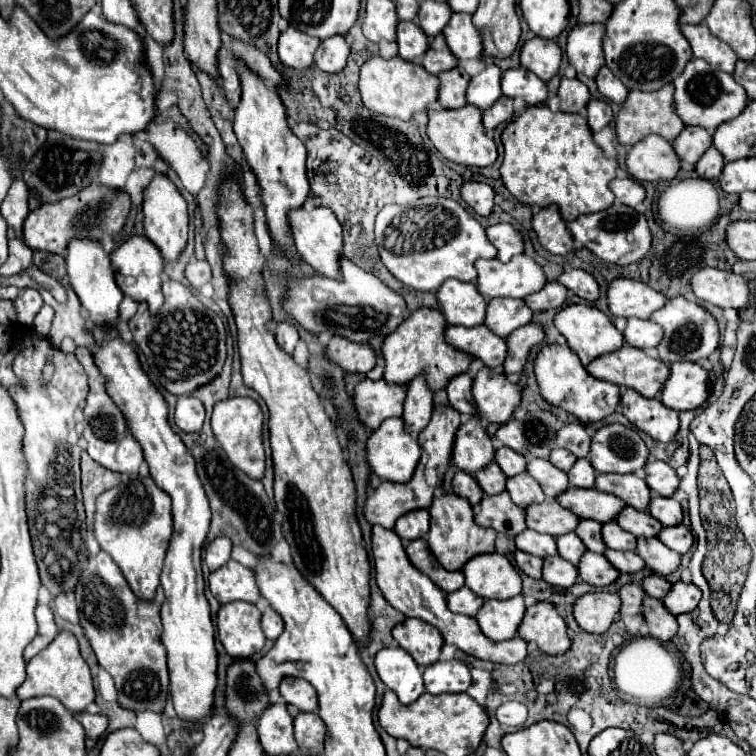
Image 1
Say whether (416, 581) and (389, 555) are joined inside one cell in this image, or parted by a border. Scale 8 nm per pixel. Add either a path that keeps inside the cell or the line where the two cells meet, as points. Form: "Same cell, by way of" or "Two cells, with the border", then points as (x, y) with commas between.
Same cell, by way of (398, 566)

